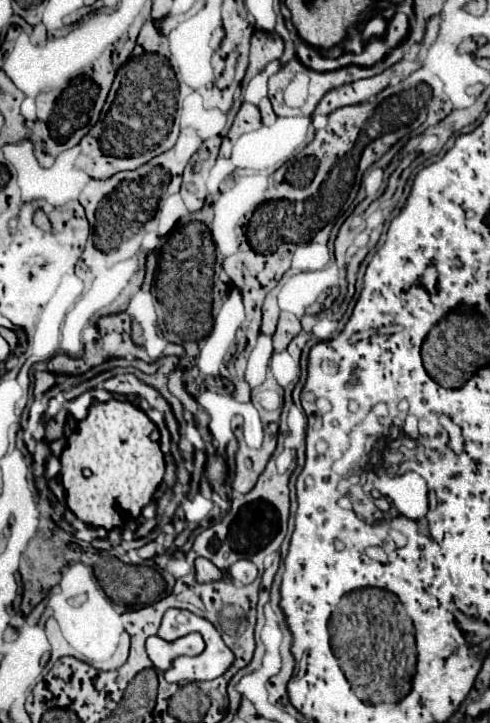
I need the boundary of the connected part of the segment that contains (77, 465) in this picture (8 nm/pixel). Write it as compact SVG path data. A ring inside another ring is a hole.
M111 398L107 402L91 404L87 418L83 418L77 424L75 432L67 438L67 446L59 458L65 500L69 510L79 520L91 526L101 526L105 530L111 530L121 526L123 520L127 518L137 518L141 514L141 508L151 502L165 472L165 460L159 442L151 438L153 430L157 430L157 426L149 420L149 416L141 408L133 406L131 402L121 402Z

